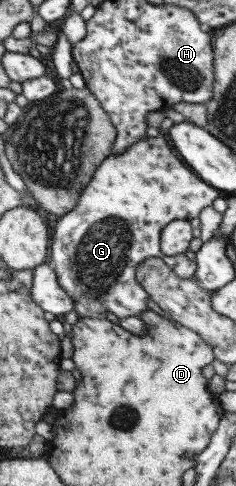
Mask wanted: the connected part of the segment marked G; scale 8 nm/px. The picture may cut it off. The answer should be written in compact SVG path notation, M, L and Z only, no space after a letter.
M163 136L158 137L144 137L142 140L136 141L134 144L131 144L126 152L110 155L108 158L105 158L102 161L102 164L96 169L96 176L92 178L90 184L86 186L86 190L80 195L77 205L64 216L60 216L54 226L54 236L52 236L50 245L50 266L54 264L54 270L58 279L58 282L61 284L61 287L74 299L75 302L75 311L79 313L80 318L86 317L96 317L103 318L105 312L112 312L116 316L121 318L126 318L129 316L138 317L140 313L143 313L146 309L149 309L146 306L146 300L149 298L149 294L140 286L140 283L136 280L136 267L146 259L150 257L160 257L166 261L168 266L172 267L172 270L183 279L187 279L195 274L197 269L197 262L195 260L190 260L188 256L185 256L184 253L170 257L162 254L160 250L161 245L161 232L163 228L167 226L172 220L191 220L196 218L202 208L206 206L212 206L212 203L220 196L220 192L217 188L210 186L208 183L205 183L178 155L176 149L170 142L170 140Z

